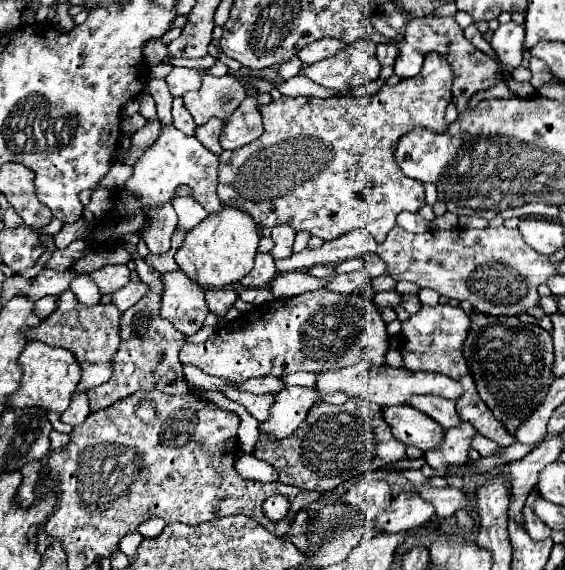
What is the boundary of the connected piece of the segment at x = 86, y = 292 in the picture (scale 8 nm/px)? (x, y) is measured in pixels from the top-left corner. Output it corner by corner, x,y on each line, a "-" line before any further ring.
81,276
73,280
73,286
69,286
71,292
75,292
77,300
85,302
85,304
95,304
97,300
101,300
99,288
97,284
91,280
91,276

